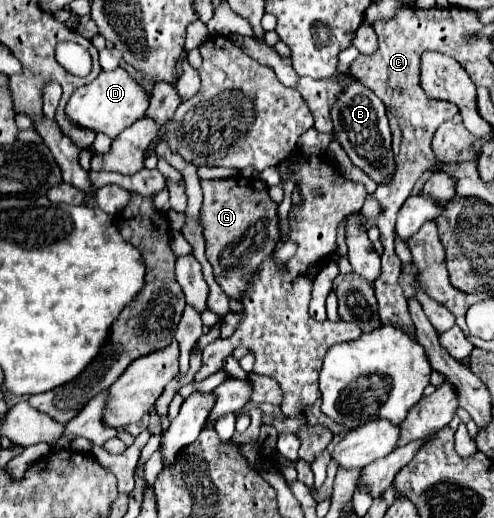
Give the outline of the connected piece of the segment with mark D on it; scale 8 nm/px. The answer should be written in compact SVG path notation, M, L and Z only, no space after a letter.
M117 68L113 72L101 72L93 82L77 88L65 106L65 114L67 120L75 126L83 126L85 130L103 132L109 138L115 138L127 126L143 118L147 106L149 94L123 68Z

